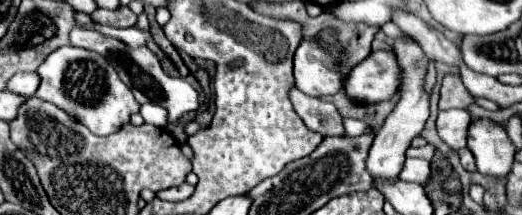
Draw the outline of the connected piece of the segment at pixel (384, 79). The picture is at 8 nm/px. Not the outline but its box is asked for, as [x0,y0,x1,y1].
[345,51,401,103]

